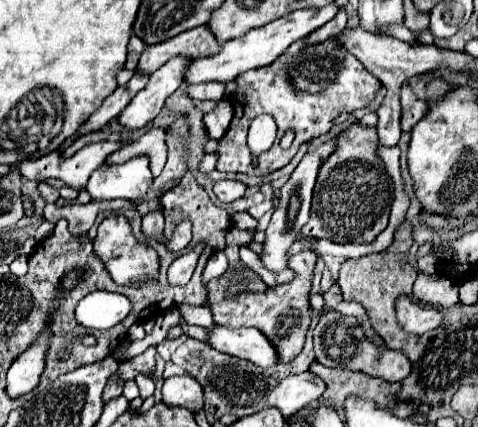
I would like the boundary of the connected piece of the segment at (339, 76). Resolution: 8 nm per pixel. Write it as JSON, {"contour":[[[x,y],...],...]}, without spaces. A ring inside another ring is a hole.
{"contour":[[[333,39],[317,45],[305,45],[305,41],[295,41],[295,45],[291,45],[291,49],[283,53],[283,57],[279,57],[279,61],[273,61],[263,69],[251,69],[239,75],[235,83],[237,83],[237,91],[233,93],[233,99],[235,103],[241,101],[241,119],[239,119],[239,111],[235,111],[227,133],[219,139],[219,145],[215,149],[217,155],[215,169],[223,173],[247,173],[257,177],[269,173],[253,173],[253,169],[273,173],[285,167],[295,157],[301,143],[309,143],[311,139],[329,133],[331,121],[337,115],[353,113],[365,107],[381,87],[377,77],[367,73],[363,65],[349,51],[337,45]],[[261,113],[269,113],[275,119],[279,131],[273,147],[259,155],[259,167],[253,167],[251,165],[253,153],[247,147],[247,129],[249,123]],[[287,127],[295,129],[295,141],[287,151],[283,151],[279,147],[279,139]]]}

